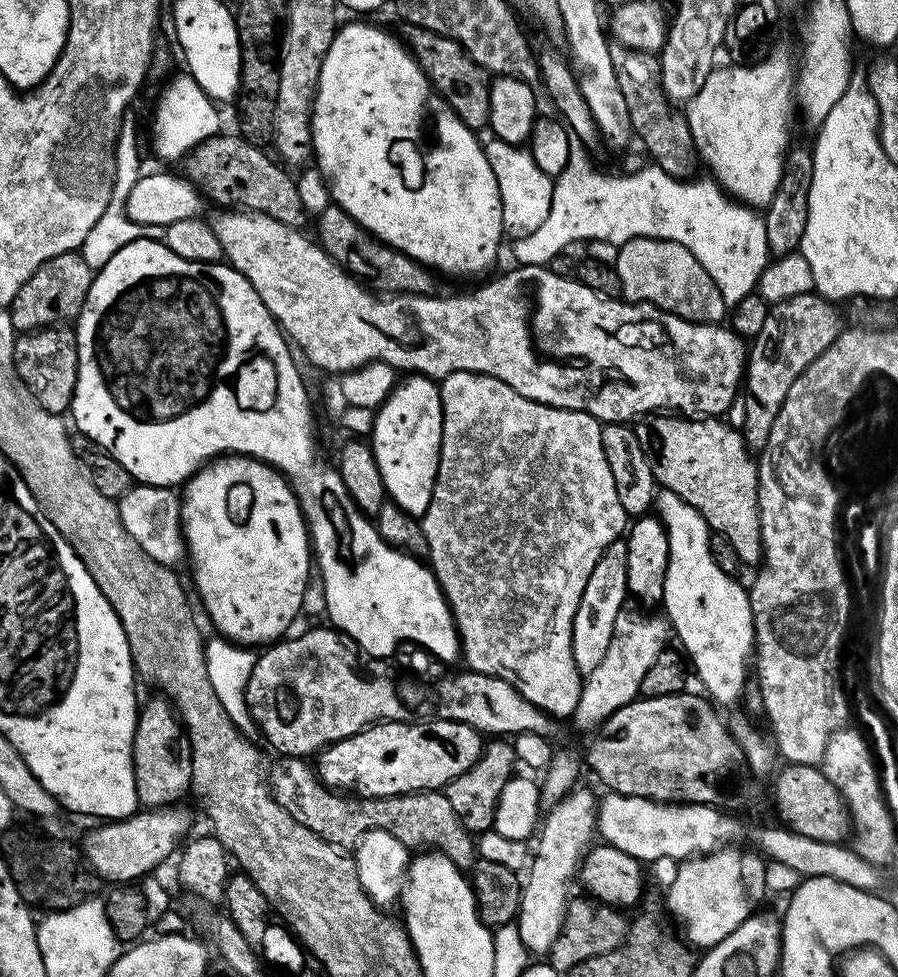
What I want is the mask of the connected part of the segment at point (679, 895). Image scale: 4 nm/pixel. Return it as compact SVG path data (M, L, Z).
M722 847L715 852L697 854L681 863L668 888L668 908L680 919L684 927L683 935L689 945L697 944L700 950L714 947L718 942L725 940L742 922L753 915L763 896L767 895L765 886L765 859L755 851L742 854L741 849Z

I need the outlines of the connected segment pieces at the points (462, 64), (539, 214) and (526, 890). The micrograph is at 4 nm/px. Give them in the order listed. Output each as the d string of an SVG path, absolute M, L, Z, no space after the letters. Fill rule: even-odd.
M404 24L402 40L416 57L416 63L423 70L429 84L440 93L443 100L456 111L456 116L467 128L482 130L488 128L490 118L490 73L481 64L474 62L464 47L449 36L426 30L422 26Z
M495 138L485 143L484 153L490 168L498 180L499 196L502 198L502 218L505 235L512 238L529 239L545 222L552 205L552 182L540 175L531 153L517 145L504 143Z
M595 815L588 816L546 816L543 819L538 842L534 844L534 853L523 881L520 893L520 908L517 912L516 925L519 930L521 947L534 954L547 955L551 951L553 942L561 932L562 922L565 920L565 910L571 897L570 886L575 883L579 873L580 862L585 853L593 845L596 838L598 825Z

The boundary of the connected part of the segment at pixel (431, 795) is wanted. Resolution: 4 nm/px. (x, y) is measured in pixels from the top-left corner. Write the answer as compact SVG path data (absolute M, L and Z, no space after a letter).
M280 758L277 759L277 764L272 768L272 780L270 776L270 791L278 802L278 806L282 806L282 810L286 810L286 814L290 814L292 817L298 821L302 826L306 826L309 831L314 833L316 836L320 836L327 844L335 844L337 848L341 850L348 850L353 847L360 841L362 836L366 834L367 831L372 830L382 830L388 831L390 834L394 836L394 838L398 838L399 842L405 844L405 846L409 850L424 850L424 849L432 849L439 850L443 852L445 848L452 848L452 819L456 816L454 814L454 810L450 807L450 801L445 798L443 791L440 790L429 790L427 792L409 792L406 796L385 796L383 798L357 798L352 794L337 794L333 789L329 788L326 784L320 783L319 775L314 771L313 765L312 768L308 765L309 761L304 758Z

